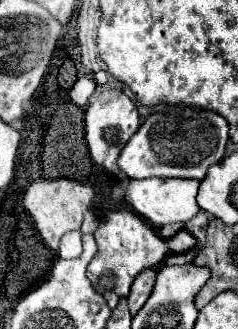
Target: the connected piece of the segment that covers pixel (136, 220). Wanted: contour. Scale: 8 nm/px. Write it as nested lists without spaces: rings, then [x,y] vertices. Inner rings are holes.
[[[119,210],[119,212],[109,212],[107,218],[99,224],[95,230],[95,240],[97,240],[97,254],[89,264],[89,280],[93,288],[107,298],[109,308],[115,308],[119,304],[119,298],[125,298],[129,294],[129,288],[139,272],[151,266],[159,266],[169,254],[178,254],[188,251],[191,246],[195,246],[195,238],[186,230],[180,230],[180,238],[174,237],[163,240],[141,216],[129,210]]]

